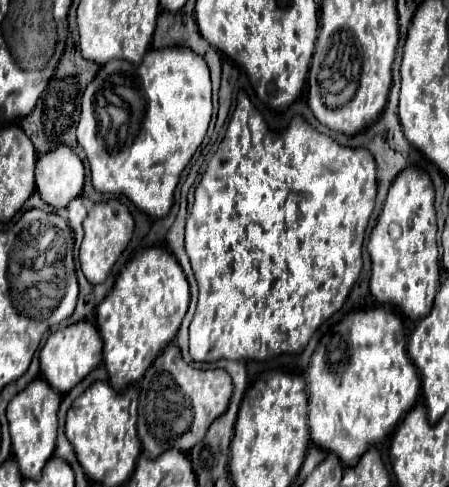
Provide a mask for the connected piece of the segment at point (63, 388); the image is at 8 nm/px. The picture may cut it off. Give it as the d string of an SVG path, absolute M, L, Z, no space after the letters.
M76 322L58 332L50 334L44 348L40 350L40 368L44 380L60 394L70 392L78 382L82 382L98 364L102 362L102 338L94 324Z

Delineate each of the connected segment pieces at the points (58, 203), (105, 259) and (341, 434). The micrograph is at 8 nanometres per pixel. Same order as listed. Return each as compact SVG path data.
M60 146L60 150L52 150L38 158L38 162L36 162L36 190L46 204L50 204L54 208L64 208L64 206L68 206L68 202L72 198L82 194L82 186L84 186L84 164L72 148Z
M120 200L100 202L100 204L92 206L92 210L88 212L88 216L84 220L84 240L82 240L80 256L78 256L80 264L82 264L82 272L92 286L102 284L108 278L114 262L128 246L132 232L134 232L134 220L132 220L128 208Z
M376 306L370 310L356 310L336 326L336 332L338 336L328 336L316 346L308 368L310 438L318 448L336 454L344 466L356 466L360 456L396 430L404 414L416 404L420 394L420 374L406 354L402 318L390 308Z

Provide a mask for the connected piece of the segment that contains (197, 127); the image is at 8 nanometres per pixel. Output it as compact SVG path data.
M148 50L138 66L108 62L86 86L78 120L78 144L90 162L94 190L122 194L146 216L164 218L182 170L208 132L210 118L210 70L192 50Z

